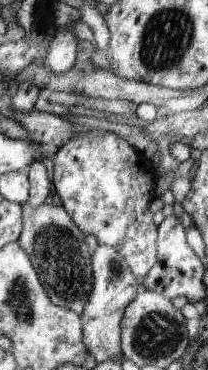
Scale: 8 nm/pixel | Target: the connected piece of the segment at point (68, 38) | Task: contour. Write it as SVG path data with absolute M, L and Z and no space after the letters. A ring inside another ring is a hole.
M69 31L57 32L48 45L48 53L42 59L42 66L54 74L64 74L75 66L78 39Z

